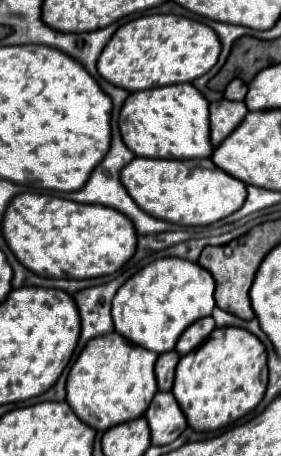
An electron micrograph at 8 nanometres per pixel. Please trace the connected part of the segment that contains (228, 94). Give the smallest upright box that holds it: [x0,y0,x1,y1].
[224,79,248,101]

